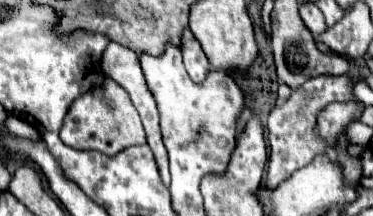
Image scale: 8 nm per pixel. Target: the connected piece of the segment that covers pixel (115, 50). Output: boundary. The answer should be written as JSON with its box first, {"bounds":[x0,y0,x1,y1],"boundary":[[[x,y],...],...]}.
{"bounds":[103,42,169,186],"boundary":[[[109,42],[109,46],[105,48],[103,52],[103,72],[113,78],[115,82],[119,82],[121,86],[125,86],[125,90],[129,92],[141,120],[143,120],[143,126],[145,126],[145,134],[147,134],[147,144],[149,148],[153,150],[155,154],[155,162],[159,166],[159,174],[161,174],[161,180],[165,182],[165,186],[169,186],[169,168],[167,168],[167,150],[161,142],[161,132],[159,132],[159,116],[157,116],[157,106],[155,106],[155,100],[153,100],[153,94],[149,92],[147,88],[147,82],[143,78],[143,72],[141,72],[141,66],[139,66],[139,58],[137,54],[133,54],[133,50],[129,50],[127,46],[121,46],[117,42]]]}

